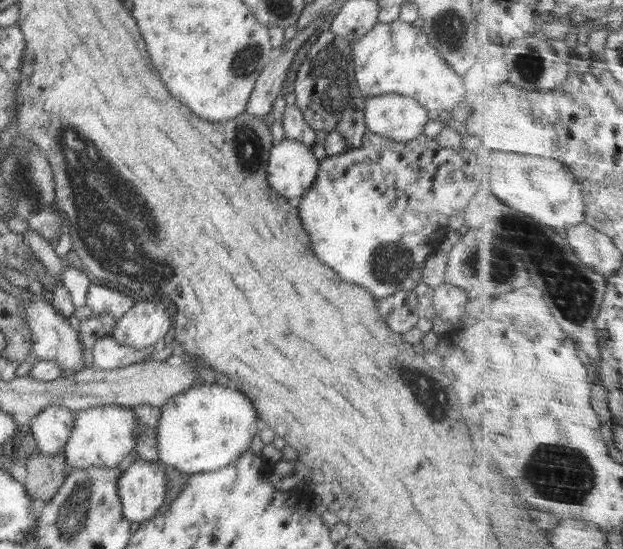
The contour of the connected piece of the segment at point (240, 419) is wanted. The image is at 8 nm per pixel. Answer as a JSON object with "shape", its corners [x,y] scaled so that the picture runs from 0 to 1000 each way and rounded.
{"shape":[[[316,699],[278,719],[258,741],[250,792],[254,836],[289,863],[343,858],[401,818],[404,798],[421,778],[411,743],[393,716],[371,701]]]}

